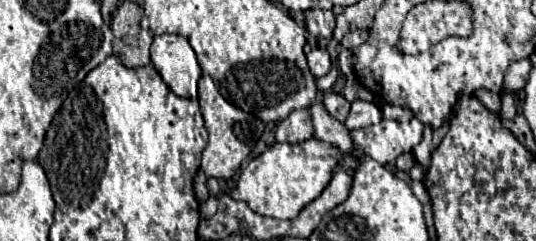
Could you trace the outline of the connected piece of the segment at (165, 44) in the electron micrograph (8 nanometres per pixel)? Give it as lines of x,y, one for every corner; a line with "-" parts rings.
155,35
150,48
151,62
162,75
164,83
186,99
196,99
196,85
202,75
194,49
186,37
180,35

